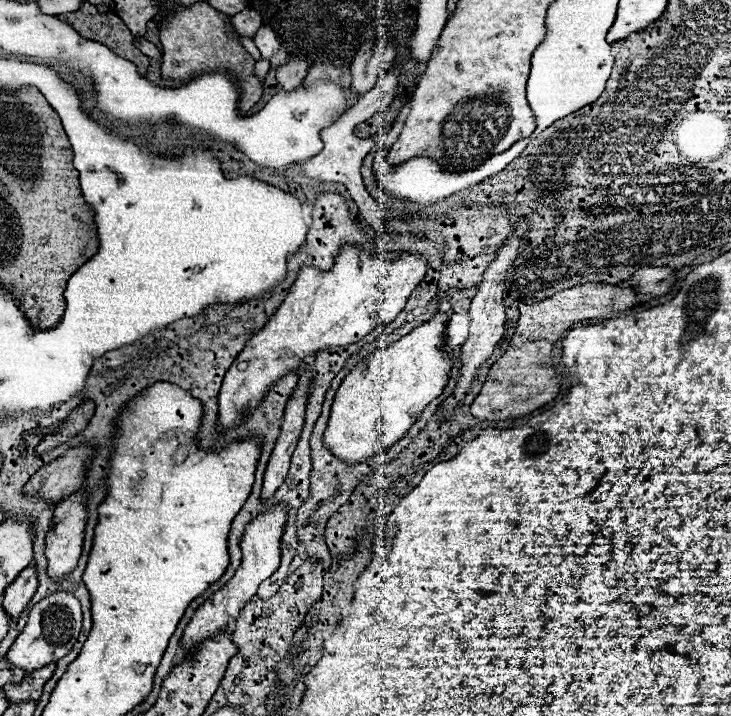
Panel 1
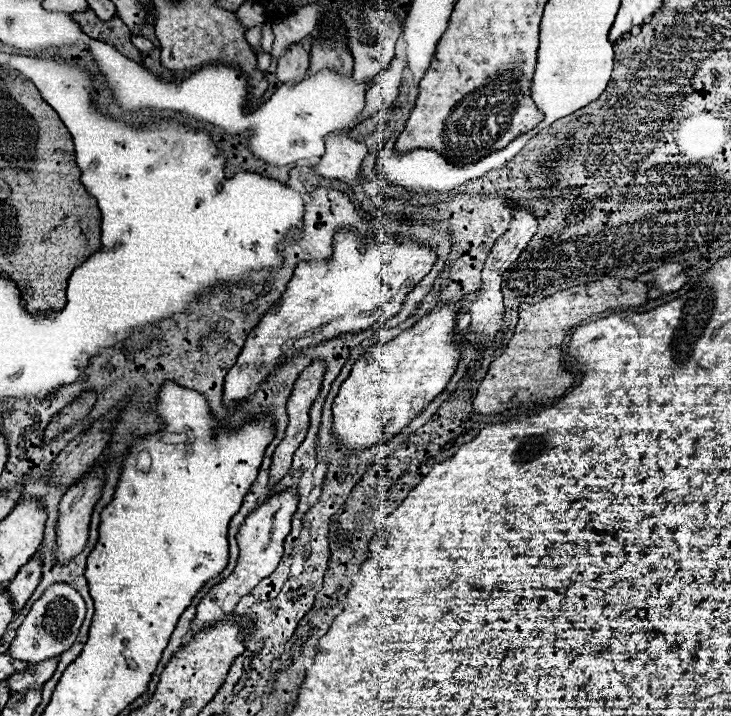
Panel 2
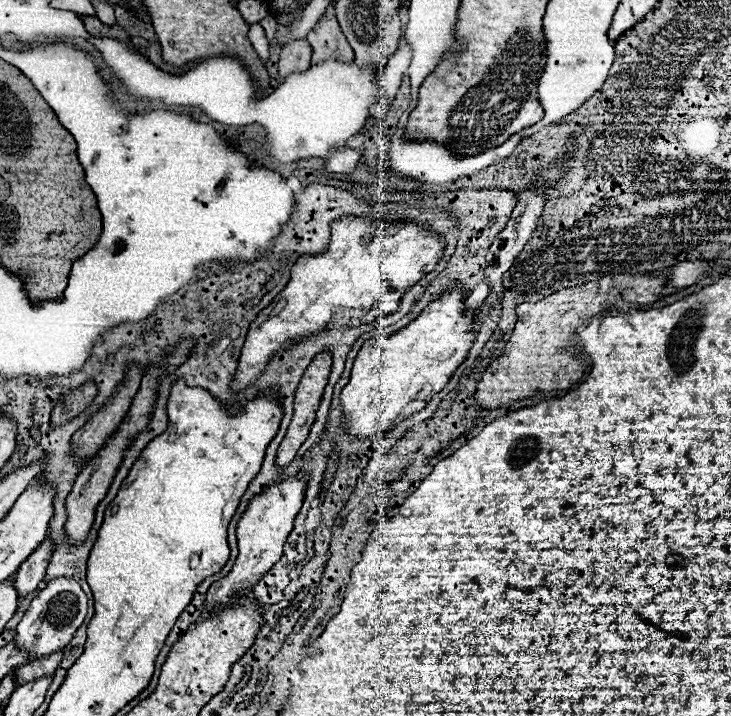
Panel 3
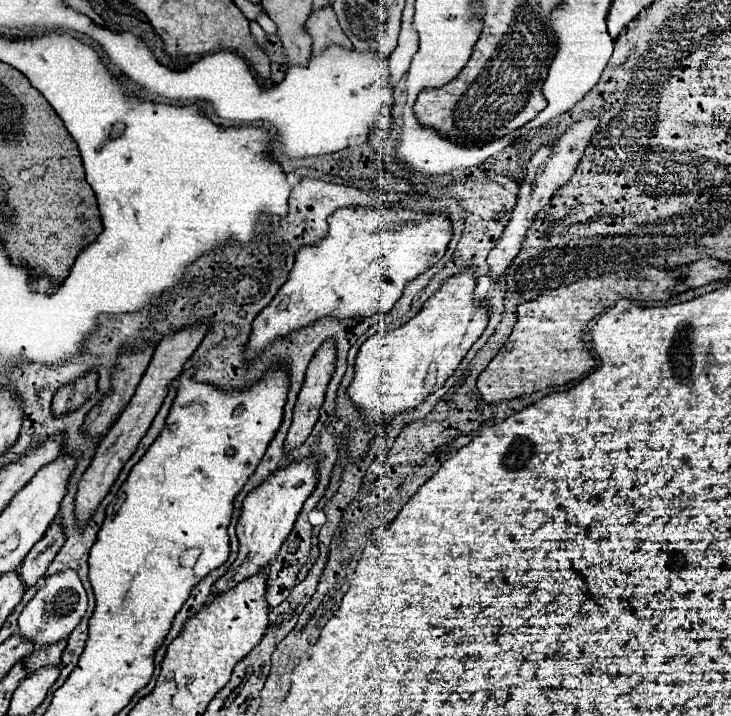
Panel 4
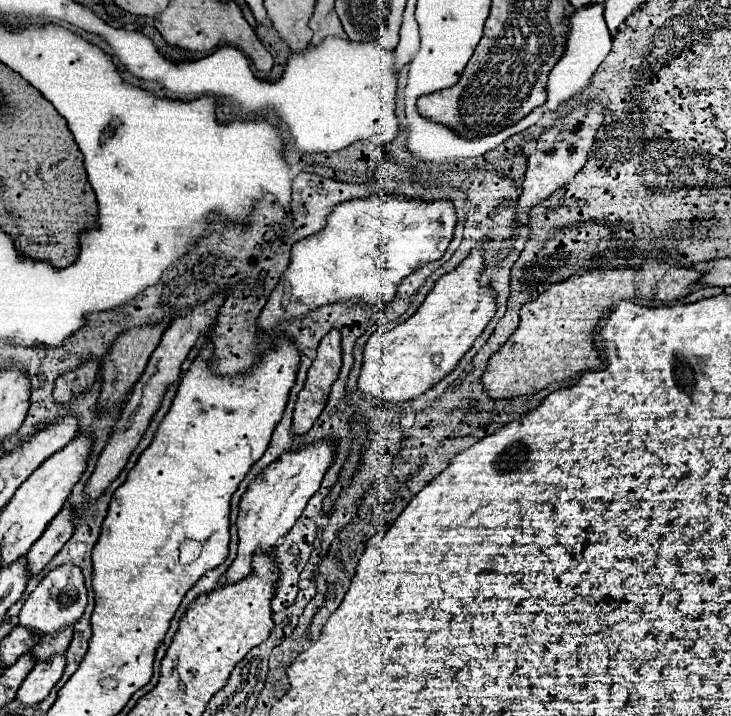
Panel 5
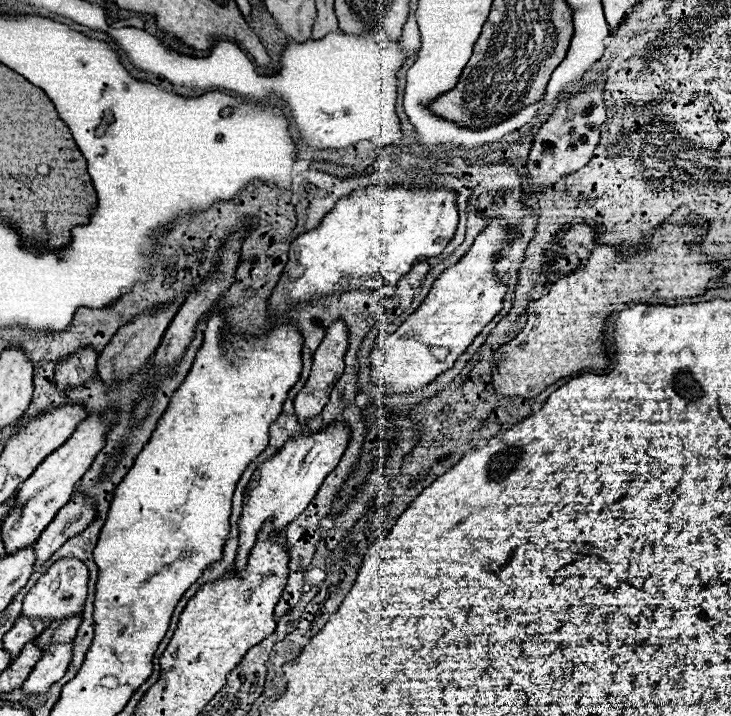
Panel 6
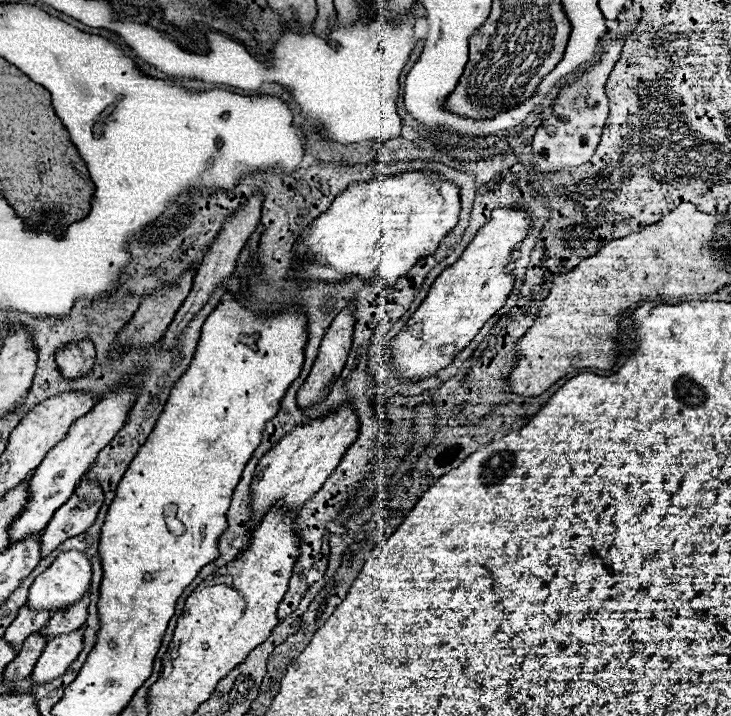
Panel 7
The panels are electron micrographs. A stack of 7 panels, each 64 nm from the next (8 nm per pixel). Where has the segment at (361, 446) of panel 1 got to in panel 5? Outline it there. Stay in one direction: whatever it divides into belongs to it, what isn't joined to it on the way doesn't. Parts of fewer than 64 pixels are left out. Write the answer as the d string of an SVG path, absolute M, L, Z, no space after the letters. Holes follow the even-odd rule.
M474 248L454 270L438 278L416 314L390 332L374 334L364 350L358 388L386 402L408 402L450 374L496 314L498 294L480 284L482 272L484 256Z

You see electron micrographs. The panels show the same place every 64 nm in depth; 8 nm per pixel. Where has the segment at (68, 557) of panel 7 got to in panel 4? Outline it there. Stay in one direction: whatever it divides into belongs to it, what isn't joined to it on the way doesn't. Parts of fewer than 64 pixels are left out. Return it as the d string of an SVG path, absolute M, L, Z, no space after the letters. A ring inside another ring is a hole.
M64 570L48 576L44 580L44 586L34 594L34 598L24 606L18 622L20 622L20 634L24 638L30 638L36 646L48 646L58 640L64 640L70 636L70 632L78 626L86 612L86 592L78 578L76 570Z

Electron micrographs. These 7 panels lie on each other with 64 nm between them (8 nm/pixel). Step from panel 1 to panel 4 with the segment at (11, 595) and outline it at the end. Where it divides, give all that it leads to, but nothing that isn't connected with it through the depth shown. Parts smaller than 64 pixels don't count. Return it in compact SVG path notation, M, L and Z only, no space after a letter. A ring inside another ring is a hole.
M56 518L48 526L44 538L32 546L32 550L26 554L26 558L22 562L20 578L26 584L26 588L34 586L44 576L46 568L50 566L50 562L54 560L58 550L64 546L64 542L66 542L64 526L60 524L60 518Z

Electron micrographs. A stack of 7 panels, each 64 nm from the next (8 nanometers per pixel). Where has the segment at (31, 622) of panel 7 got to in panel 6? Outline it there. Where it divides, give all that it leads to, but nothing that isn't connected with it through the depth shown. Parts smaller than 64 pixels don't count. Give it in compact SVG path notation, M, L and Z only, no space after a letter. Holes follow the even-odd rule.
M20 616L16 620L16 624L6 632L4 636L4 650L10 652L12 658L16 658L22 650L22 646L34 638L38 638L38 634L46 628L46 624L40 620L40 618L26 618L26 616Z

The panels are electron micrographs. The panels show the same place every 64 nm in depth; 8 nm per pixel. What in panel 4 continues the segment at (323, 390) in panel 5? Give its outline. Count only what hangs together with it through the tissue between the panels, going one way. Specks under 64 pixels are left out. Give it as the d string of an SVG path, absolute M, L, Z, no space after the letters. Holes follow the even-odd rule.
M330 338L318 348L316 356L312 358L306 370L306 380L300 388L300 394L294 406L292 426L288 430L286 444L284 444L286 452L298 448L308 438L314 424L318 422L318 414L324 404L326 386L334 370L336 370L336 342Z

